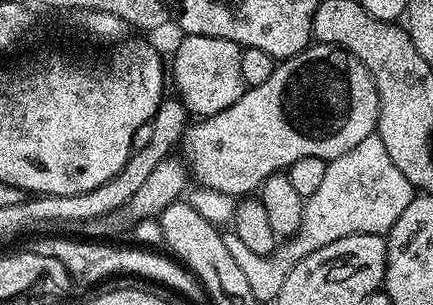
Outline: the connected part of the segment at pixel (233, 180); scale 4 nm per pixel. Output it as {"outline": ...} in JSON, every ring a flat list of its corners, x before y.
{"outline":[[310,44,302,52,277,61,274,76,263,84,247,87,230,108,193,121,184,131,182,158,201,187,248,196,259,191,271,174,287,171,294,160,306,160,306,156,331,160,350,152,354,144,362,144,362,140,377,133,379,121,380,97,364,65,340,46]]}

